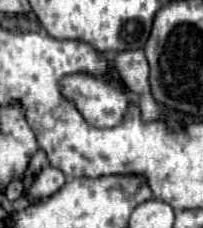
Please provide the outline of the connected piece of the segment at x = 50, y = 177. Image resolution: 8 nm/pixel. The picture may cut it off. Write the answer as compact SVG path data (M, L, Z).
M43 166L43 168L35 174L29 190L25 192L25 198L27 198L29 202L47 198L47 196L55 194L55 192L63 186L63 182L65 182L63 172L59 172L59 170L53 168L53 166Z

